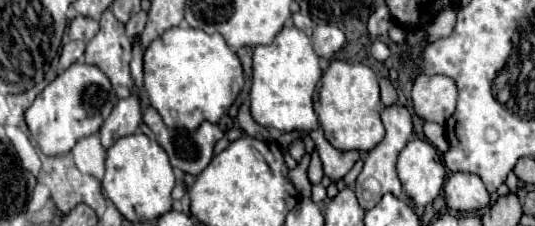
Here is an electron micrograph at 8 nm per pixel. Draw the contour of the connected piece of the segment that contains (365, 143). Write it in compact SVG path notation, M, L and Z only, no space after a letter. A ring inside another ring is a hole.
M333 60L325 70L321 82L317 84L317 90L313 94L313 106L325 138L337 150L369 152L383 140L385 128L379 118L379 110L383 108L379 100L379 82L375 72L365 64Z

